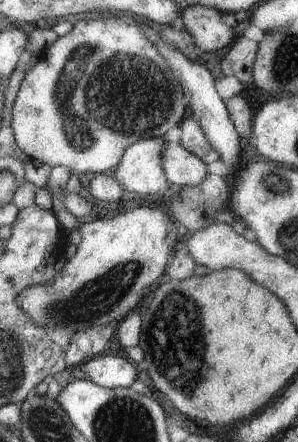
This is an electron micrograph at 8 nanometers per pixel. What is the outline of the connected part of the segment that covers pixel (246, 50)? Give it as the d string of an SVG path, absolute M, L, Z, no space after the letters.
M247 38L236 39L229 49L221 54L222 75L235 76L241 83L250 85L253 77L259 45Z

